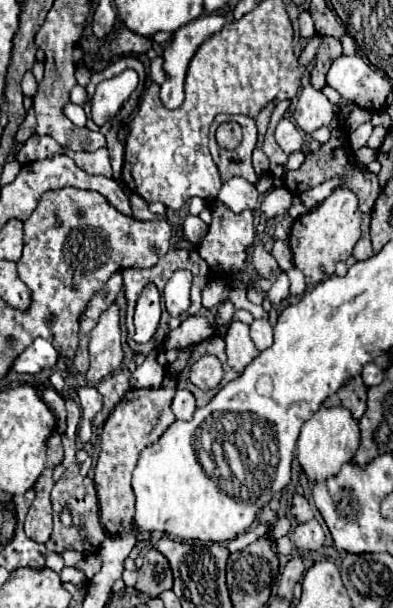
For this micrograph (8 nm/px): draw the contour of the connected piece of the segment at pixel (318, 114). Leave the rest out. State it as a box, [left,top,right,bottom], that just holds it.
[293,85,335,133]

